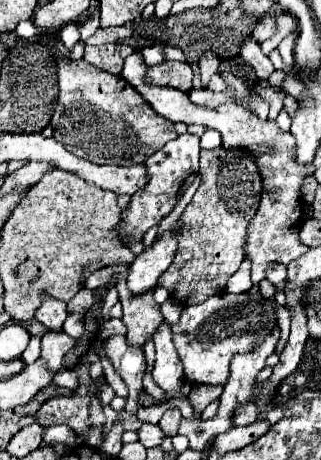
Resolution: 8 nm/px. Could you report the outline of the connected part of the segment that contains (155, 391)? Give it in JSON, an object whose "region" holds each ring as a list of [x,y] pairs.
{"region":[[[151,373],[145,375],[143,385],[145,385],[145,391],[147,391],[151,397],[155,397],[159,403],[164,403],[166,401],[164,391],[151,379]]]}

